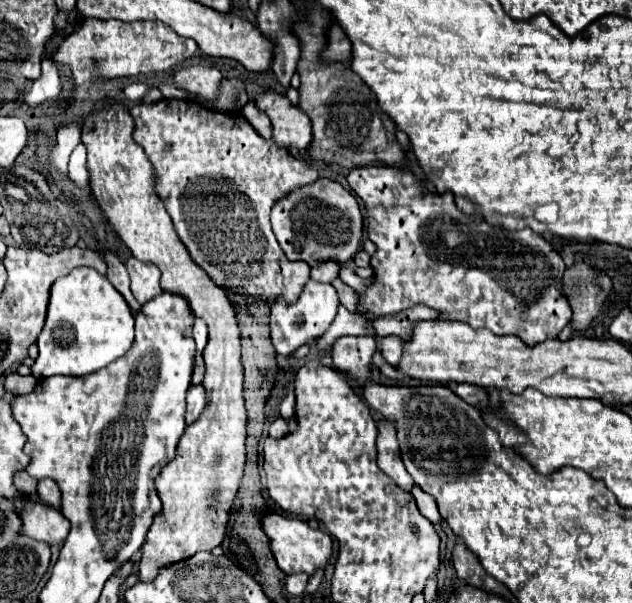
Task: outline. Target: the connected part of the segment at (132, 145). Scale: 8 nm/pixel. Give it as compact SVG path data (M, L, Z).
M113 105L91 115L83 127L83 145L87 147L93 195L115 233L135 259L157 265L163 291L185 297L193 315L203 319L209 327L209 341L203 351L207 405L199 419L185 427L177 445L177 455L155 479L163 511L155 517L145 537L139 561L139 579L151 581L161 565L183 561L199 551L211 551L223 541L229 511L245 467L247 415L239 327L227 293L193 263L173 229L163 201L153 191L153 165L143 147L133 139L133 119L127 109L123 105Z

